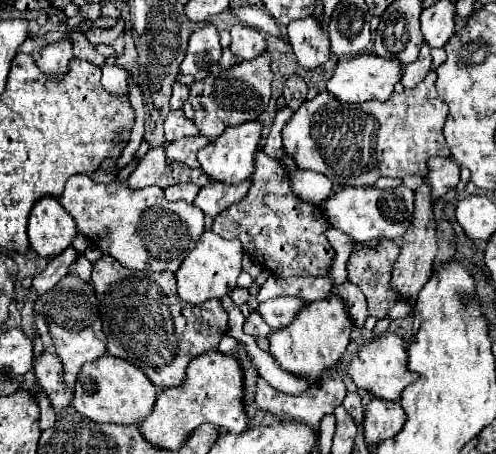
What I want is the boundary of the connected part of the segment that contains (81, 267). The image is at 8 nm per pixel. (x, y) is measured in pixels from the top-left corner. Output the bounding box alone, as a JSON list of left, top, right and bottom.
[70,255,92,281]

